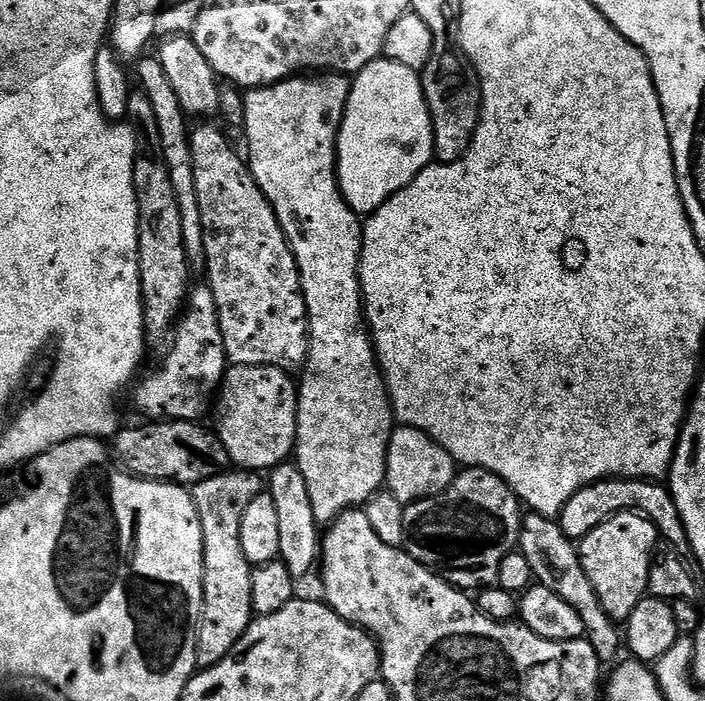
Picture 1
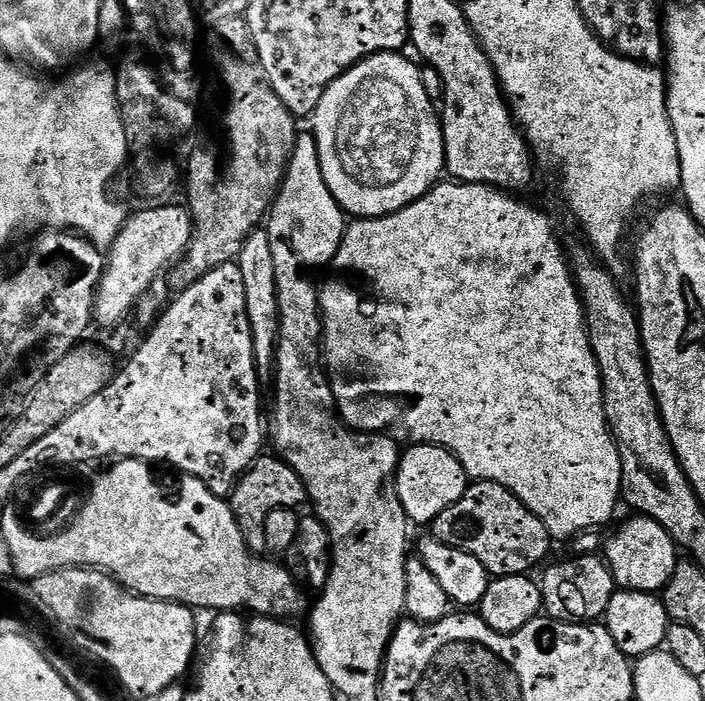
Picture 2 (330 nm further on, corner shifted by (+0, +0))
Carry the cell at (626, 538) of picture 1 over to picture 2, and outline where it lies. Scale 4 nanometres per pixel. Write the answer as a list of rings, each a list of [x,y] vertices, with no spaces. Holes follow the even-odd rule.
[[[629,515],[629,520],[602,544],[602,556],[621,589],[659,593],[670,582],[678,563],[676,539],[649,516]]]

